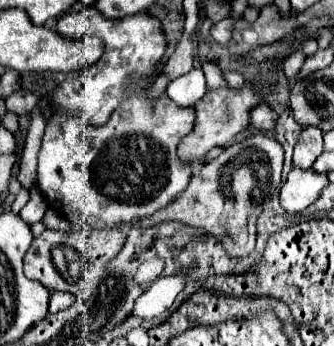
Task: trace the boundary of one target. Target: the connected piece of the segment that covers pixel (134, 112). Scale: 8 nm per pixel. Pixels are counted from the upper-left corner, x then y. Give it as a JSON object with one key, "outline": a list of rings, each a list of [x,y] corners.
{"outline":[[[143,89],[141,95],[129,97],[125,103],[121,103],[121,107],[117,107],[103,125],[87,125],[83,117],[71,117],[55,105],[51,109],[53,115],[47,119],[39,151],[37,187],[65,213],[71,223],[95,229],[125,223],[137,217],[149,217],[171,205],[185,191],[191,179],[191,167],[183,165],[175,151],[179,139],[193,127],[193,107],[179,107],[167,95],[155,103],[149,103]]]}

